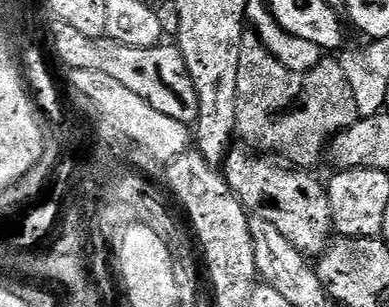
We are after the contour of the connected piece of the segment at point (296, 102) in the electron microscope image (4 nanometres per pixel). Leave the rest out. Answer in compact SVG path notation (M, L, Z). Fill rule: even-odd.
M245 32L238 62L236 133L239 140L241 137L245 141L243 144L249 150L275 155L289 166L301 171L312 171L320 160L325 160L332 138L343 129L349 129L360 118L358 102L354 100L354 91L339 60L321 59L310 71L290 71L290 67L278 63L278 59L270 55L267 47L260 42L258 34Z

